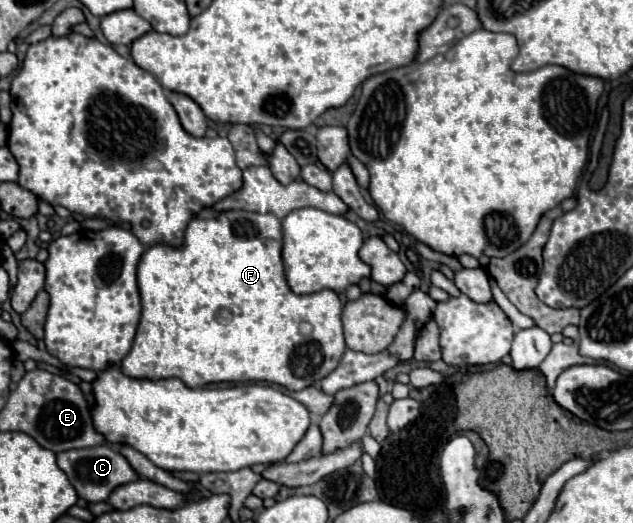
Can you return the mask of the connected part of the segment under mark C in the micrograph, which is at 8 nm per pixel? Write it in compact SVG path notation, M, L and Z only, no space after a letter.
M108 443L90 447L90 449L70 449L66 453L58 453L56 455L56 463L58 467L66 473L68 481L72 483L72 487L76 489L78 497L90 501L90 503L98 503L98 501L106 501L108 495L130 481L136 481L138 475L136 471L130 467L130 463Z

